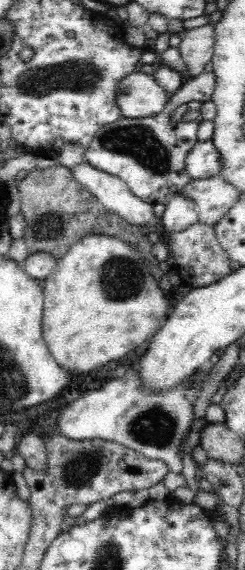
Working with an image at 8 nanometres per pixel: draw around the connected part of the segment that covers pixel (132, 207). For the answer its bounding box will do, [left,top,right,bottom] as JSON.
[71,162,159,228]

